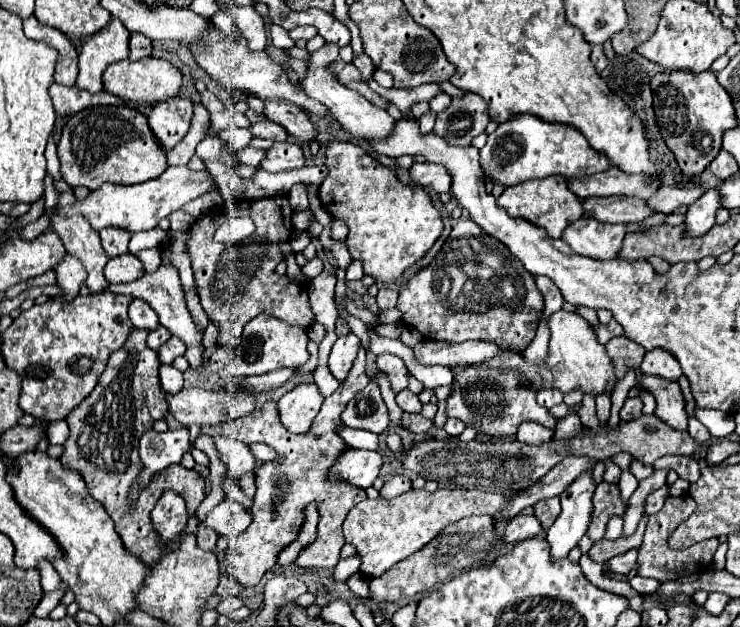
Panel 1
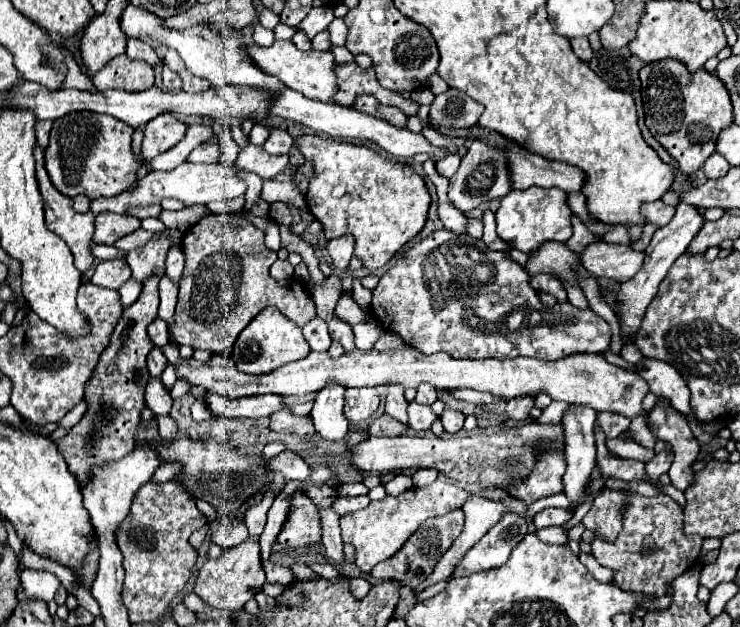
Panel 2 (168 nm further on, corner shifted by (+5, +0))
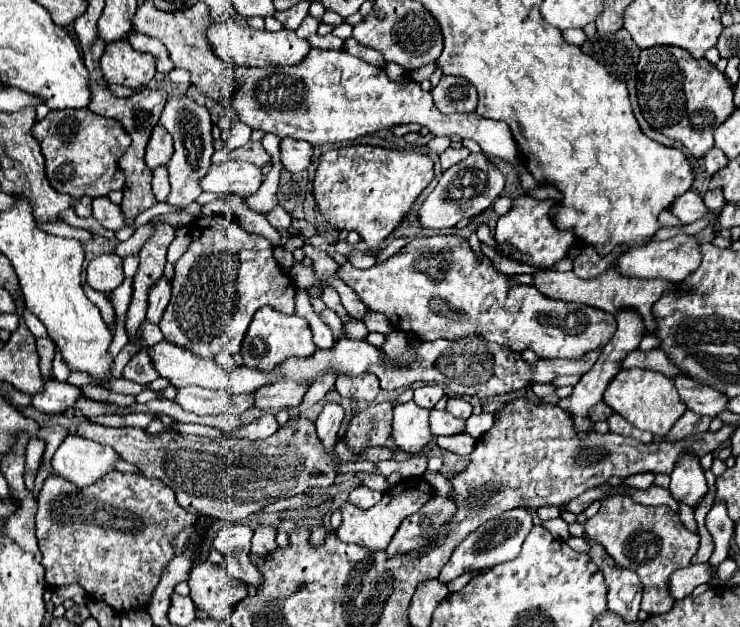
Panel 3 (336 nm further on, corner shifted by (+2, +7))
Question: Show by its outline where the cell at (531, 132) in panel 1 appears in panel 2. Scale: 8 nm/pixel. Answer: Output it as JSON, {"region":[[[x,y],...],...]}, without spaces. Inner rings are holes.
{"region":[[[475,140],[471,144],[467,156],[463,156],[463,162],[461,162],[459,170],[451,178],[449,192],[447,192],[449,202],[459,212],[469,214],[471,210],[479,208],[483,202],[489,202],[493,198],[503,198],[507,192],[511,192],[511,182],[509,182],[509,170],[507,170],[507,162],[505,162],[503,152],[499,148],[487,146],[481,140]]]}

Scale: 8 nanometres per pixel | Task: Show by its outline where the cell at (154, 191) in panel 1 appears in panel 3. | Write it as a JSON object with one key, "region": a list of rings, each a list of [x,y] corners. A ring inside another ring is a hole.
{"region":[[[226,161],[220,165],[212,165],[210,171],[200,179],[202,191],[212,193],[236,193],[240,197],[248,197],[258,191],[264,175],[260,167],[244,161]]]}

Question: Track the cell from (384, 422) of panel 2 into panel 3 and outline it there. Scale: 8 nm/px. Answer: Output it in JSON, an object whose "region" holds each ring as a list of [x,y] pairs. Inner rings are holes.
{"region":[[[376,403],[354,415],[346,439],[354,451],[366,445],[384,445],[392,433],[392,403]]]}

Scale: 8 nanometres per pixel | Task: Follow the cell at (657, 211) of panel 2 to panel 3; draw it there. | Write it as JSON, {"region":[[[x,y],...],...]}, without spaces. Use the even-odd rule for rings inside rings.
{"region":[[[686,191],[682,197],[676,197],[670,205],[670,211],[682,221],[682,223],[694,223],[698,219],[702,219],[706,215],[706,205],[702,203],[702,199],[692,193],[692,191]]]}

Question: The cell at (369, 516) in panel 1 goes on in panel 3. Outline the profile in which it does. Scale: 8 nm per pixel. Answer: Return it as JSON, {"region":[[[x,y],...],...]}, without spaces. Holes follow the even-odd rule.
{"region":[[[410,477],[410,479],[402,479],[400,483],[396,483],[394,487],[390,487],[384,497],[370,509],[360,509],[348,503],[340,505],[340,513],[342,513],[342,523],[336,531],[338,539],[344,543],[354,543],[360,547],[366,547],[370,551],[384,551],[386,545],[392,541],[396,529],[400,527],[400,523],[416,513],[422,505],[426,505],[432,499],[432,487],[428,485],[428,481],[424,477]]]}

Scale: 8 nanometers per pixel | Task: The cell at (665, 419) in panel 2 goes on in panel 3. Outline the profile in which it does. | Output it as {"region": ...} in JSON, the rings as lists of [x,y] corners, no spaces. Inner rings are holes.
{"region":[[[682,453],[670,473],[670,491],[678,501],[686,501],[686,505],[694,507],[706,493],[706,477],[700,465],[700,459],[694,453]]]}

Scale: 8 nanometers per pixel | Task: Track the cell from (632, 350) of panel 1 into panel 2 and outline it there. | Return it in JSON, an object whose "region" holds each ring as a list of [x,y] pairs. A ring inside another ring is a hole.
{"region":[[[631,342],[623,346],[621,356],[623,356],[623,360],[627,360],[627,362],[631,362],[631,364],[637,364],[637,362],[643,358],[643,354],[639,352],[639,348],[635,348],[635,344],[631,344]]]}

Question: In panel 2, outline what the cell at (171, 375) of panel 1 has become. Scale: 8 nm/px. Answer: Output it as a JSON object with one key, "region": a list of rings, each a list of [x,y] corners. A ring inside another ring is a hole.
{"region":[[[153,378],[153,380],[147,384],[145,400],[147,400],[147,406],[153,410],[155,416],[165,416],[165,414],[169,414],[171,404],[173,404],[169,392],[163,388],[163,384],[161,384],[159,378]]]}

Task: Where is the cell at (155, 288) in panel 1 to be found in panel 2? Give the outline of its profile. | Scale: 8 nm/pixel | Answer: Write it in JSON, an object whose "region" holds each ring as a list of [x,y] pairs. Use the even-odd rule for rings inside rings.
{"region":[[[157,232],[157,234],[153,234],[153,238],[145,246],[127,252],[125,262],[129,264],[133,278],[143,282],[151,274],[163,276],[165,274],[165,256],[167,256],[169,246],[171,246],[169,234]]]}

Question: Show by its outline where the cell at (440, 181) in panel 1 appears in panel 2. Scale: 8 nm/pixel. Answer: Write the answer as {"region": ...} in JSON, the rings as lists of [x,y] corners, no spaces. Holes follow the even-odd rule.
{"region":[[[447,154],[445,158],[441,158],[437,162],[437,172],[443,174],[445,178],[451,178],[457,172],[459,164],[461,164],[461,156],[459,154]]]}

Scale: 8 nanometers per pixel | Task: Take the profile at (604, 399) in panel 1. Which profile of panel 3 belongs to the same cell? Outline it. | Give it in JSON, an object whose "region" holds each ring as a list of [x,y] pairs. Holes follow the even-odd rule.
{"region":[[[680,501],[680,513],[678,513],[680,521],[690,529],[696,531],[696,519],[694,519],[694,509],[690,509],[684,501]]]}

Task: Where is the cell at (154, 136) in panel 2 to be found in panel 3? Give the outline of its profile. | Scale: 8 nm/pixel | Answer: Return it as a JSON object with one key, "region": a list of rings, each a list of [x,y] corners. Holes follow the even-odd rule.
{"region":[[[158,123],[150,135],[150,141],[146,145],[146,165],[150,169],[156,169],[158,165],[164,165],[172,157],[172,137],[170,133]]]}

